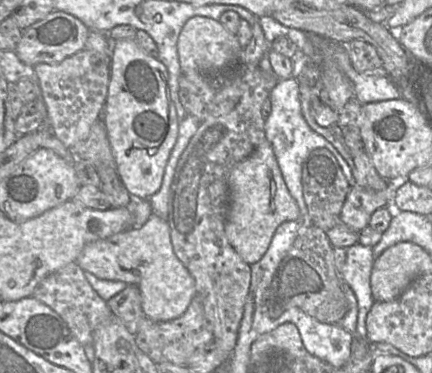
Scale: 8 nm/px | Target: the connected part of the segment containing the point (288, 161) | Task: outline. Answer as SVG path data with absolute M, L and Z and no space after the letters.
M297 79L279 80L270 92L269 101L271 103L271 111L265 120L265 138L272 146L287 189L294 200L302 197L301 173L303 163L307 156L317 148L327 148L332 152L335 152L335 148L352 168L353 172L353 159L342 143L335 143L332 146L327 139L313 131L308 125L302 114Z

